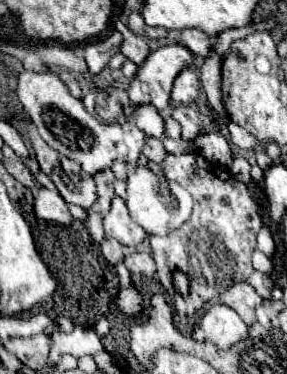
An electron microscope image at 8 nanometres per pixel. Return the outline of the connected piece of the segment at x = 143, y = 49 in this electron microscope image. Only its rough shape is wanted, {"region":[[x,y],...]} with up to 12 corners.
{"region":[[117,18],[115,28],[123,36],[121,53],[135,65],[149,55],[149,45]]}

